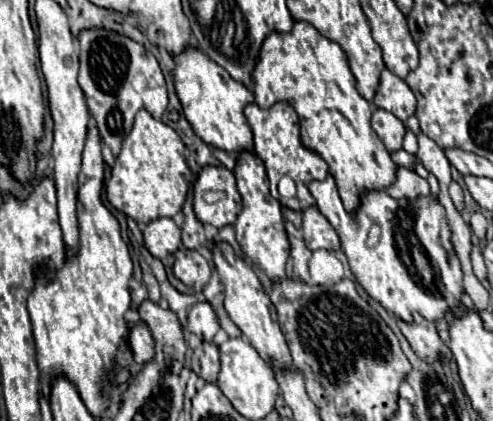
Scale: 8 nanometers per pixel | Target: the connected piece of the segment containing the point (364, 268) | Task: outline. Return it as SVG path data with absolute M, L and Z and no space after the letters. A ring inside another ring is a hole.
M327 175L325 181L311 181L309 191L315 197L319 211L327 217L327 221L337 231L341 239L341 251L347 255L355 279L369 293L369 297L381 303L389 313L403 319L405 323L413 323L413 313L419 313L427 321L437 323L447 313L459 307L461 295L465 293L463 271L461 271L461 261L451 243L451 227L449 223L445 225L445 209L437 197L429 193L427 197L417 197L417 201L411 201L411 199L393 199L385 191L371 191L363 197L361 207L351 217L343 209L335 179L331 175Z

